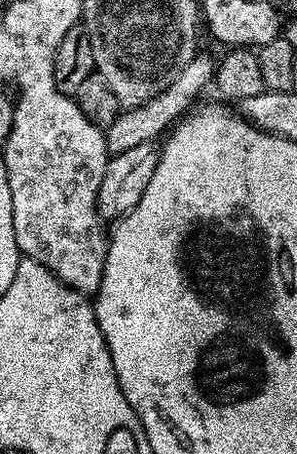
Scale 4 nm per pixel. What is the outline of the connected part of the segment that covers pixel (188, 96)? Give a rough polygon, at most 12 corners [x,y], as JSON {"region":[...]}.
{"region":[[198,55],[147,103],[104,126],[110,154],[156,142],[210,88],[214,58]]}

